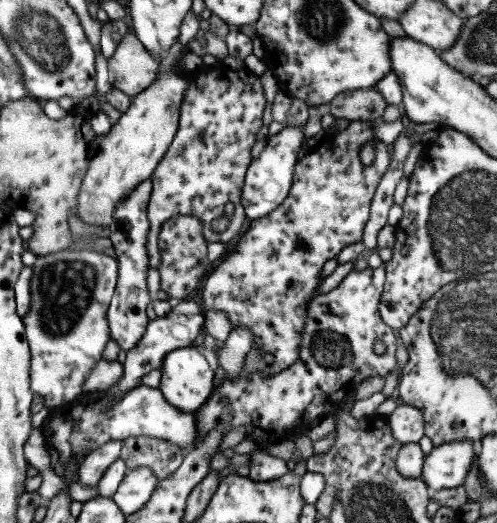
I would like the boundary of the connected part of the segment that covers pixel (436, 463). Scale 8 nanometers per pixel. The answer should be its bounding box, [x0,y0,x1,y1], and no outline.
[421,440,479,491]

